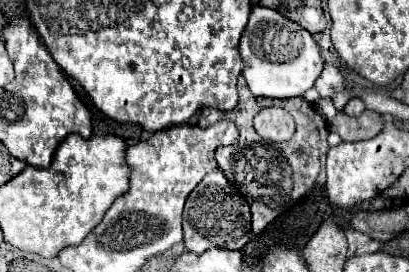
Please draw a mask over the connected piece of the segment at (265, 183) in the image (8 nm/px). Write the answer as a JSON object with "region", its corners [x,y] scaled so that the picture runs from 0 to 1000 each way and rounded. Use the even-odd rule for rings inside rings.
{"region":[[[584,279],[584,390],[570,412],[545,412],[526,397],[496,397],[487,463],[506,471],[511,456],[526,456],[545,426],[560,426],[589,478],[589,500],[575,529],[555,544],[531,544],[526,581],[555,662],[565,669],[570,691],[584,706],[599,706],[599,728],[614,757],[619,787],[619,860],[638,860],[653,824],[663,824],[687,779],[692,757],[721,750],[731,728],[741,728],[751,706],[765,699],[770,662],[785,625],[785,574],[800,566],[804,529],[800,529],[800,456],[795,441],[770,412],[770,397],[746,368],[746,360],[707,360],[707,368],[648,368],[648,360],[623,360],[594,279]],[[653,390],[687,390],[711,412],[726,456],[726,485],[707,522],[653,522],[633,507],[619,478],[619,426]]]}

